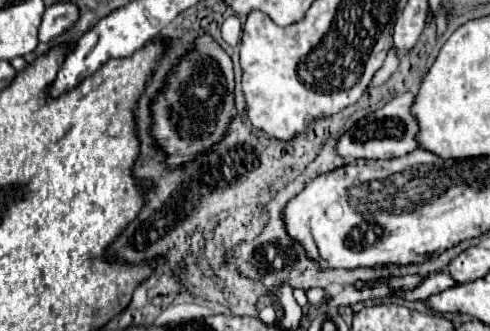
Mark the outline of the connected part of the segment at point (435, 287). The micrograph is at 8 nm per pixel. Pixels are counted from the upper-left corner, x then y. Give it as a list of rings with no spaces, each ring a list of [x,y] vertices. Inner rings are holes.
[[[436,271],[432,273],[420,287],[416,287],[414,291],[406,291],[406,293],[396,293],[398,297],[402,299],[408,299],[408,301],[422,301],[434,293],[440,293],[448,287],[454,285],[454,279],[448,275],[448,273],[442,273],[442,271]]]

